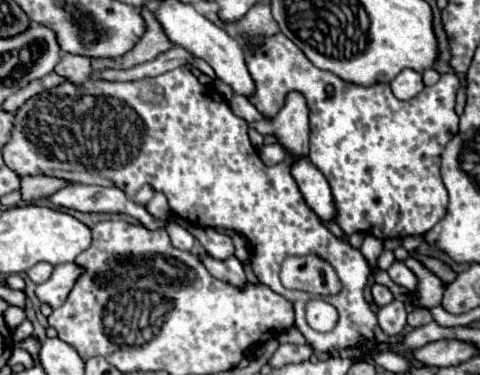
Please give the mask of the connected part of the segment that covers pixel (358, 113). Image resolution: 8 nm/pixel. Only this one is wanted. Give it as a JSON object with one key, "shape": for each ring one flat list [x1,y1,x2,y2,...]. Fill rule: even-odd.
{"shape":[[283,34,269,36,265,46,257,48,255,52,245,50,247,68,257,86,255,98,249,98,255,108,271,118,279,112,281,94,287,90,299,90,307,98,309,104,309,122,311,122,311,136,309,136,309,156,311,162,321,170,327,178,333,204,335,204,335,222,341,230,351,236,353,232,373,234,379,240,391,238,405,238,405,236,421,236,429,232,441,218,447,214,449,194,439,176,439,158,445,144,457,134,459,130,459,116,455,114,455,94,459,90,457,74,443,74,435,86,425,86,415,98,403,102,397,100,387,84,375,86,351,86,335,74,327,74,313,66,313,62],[325,86,333,86,333,94,325,98]]}

